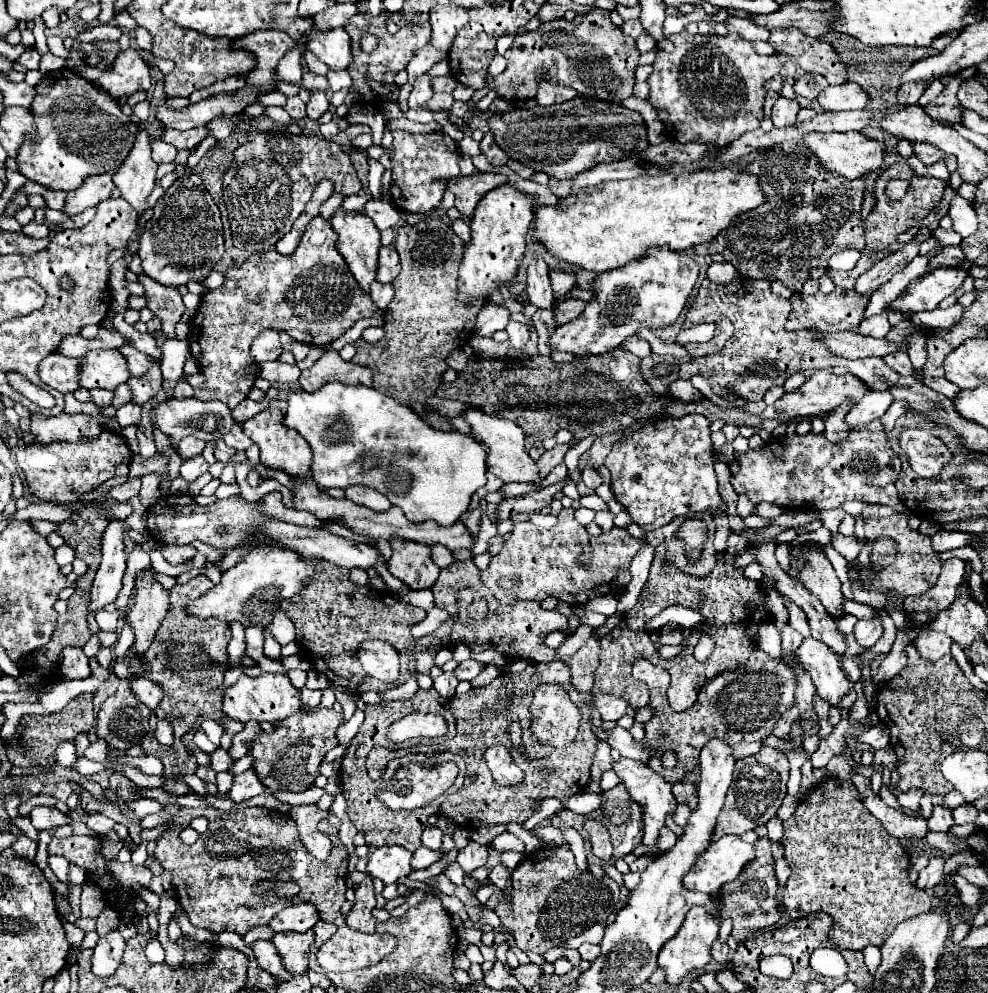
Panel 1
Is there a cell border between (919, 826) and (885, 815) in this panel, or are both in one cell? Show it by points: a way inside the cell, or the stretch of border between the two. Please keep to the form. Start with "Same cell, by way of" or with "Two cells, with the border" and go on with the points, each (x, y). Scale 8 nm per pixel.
Same cell, by way of (901, 827)

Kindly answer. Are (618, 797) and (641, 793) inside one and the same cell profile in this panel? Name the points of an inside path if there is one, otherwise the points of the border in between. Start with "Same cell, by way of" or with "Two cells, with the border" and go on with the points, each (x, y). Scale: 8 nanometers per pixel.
Two cells, with the border (621, 783), (626, 786), (631, 798), (642, 808), (642, 825), (644, 825), (642, 842)

